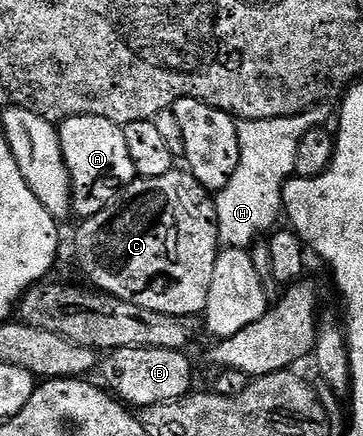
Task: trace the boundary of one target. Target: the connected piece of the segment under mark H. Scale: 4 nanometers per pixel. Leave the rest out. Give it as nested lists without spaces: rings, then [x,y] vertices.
[[[319,103],[290,117],[237,122],[238,169],[234,169],[234,177],[214,195],[218,233],[224,247],[248,249],[277,226],[276,218],[281,218],[284,209],[284,185],[296,175],[298,141],[302,141],[310,129],[329,122],[328,109],[328,103]]]

